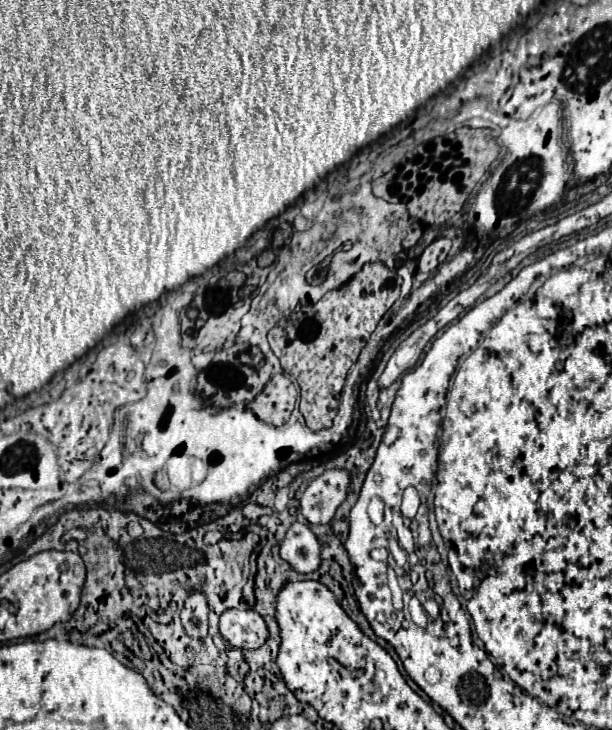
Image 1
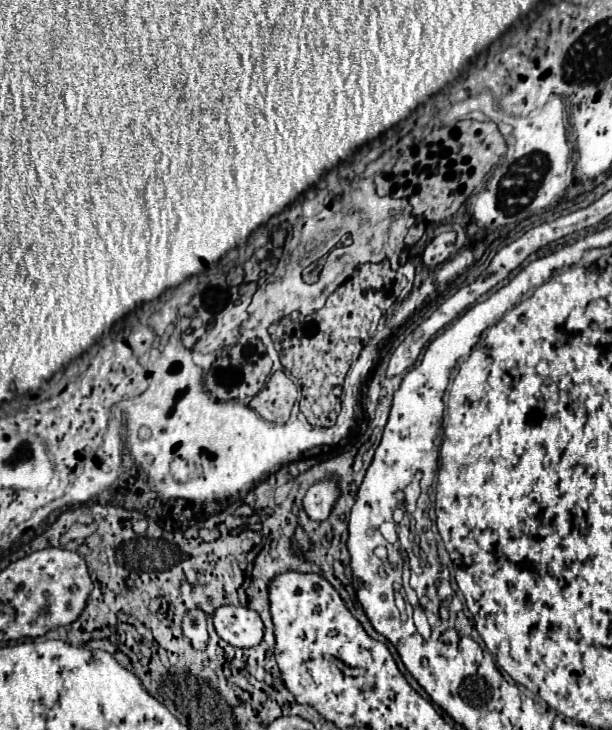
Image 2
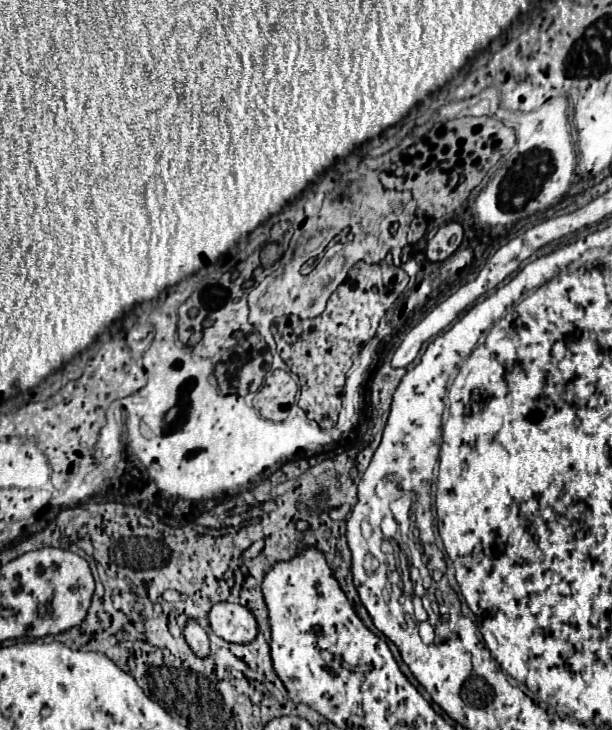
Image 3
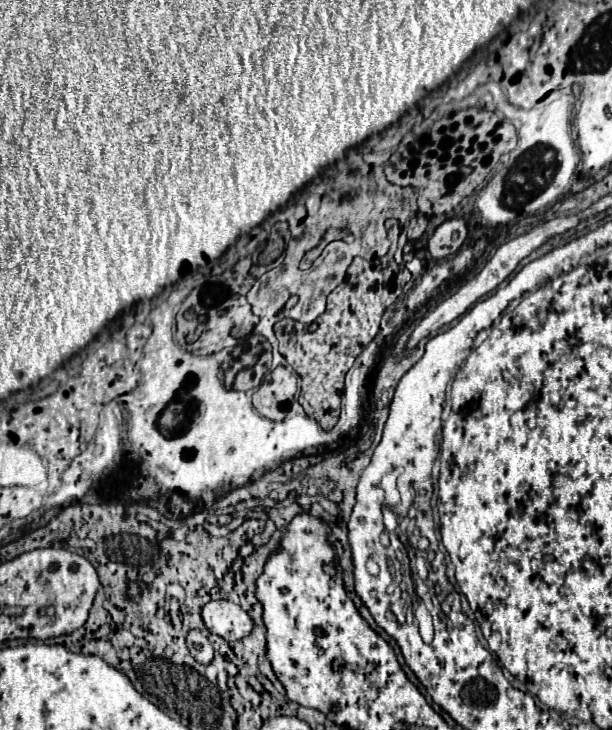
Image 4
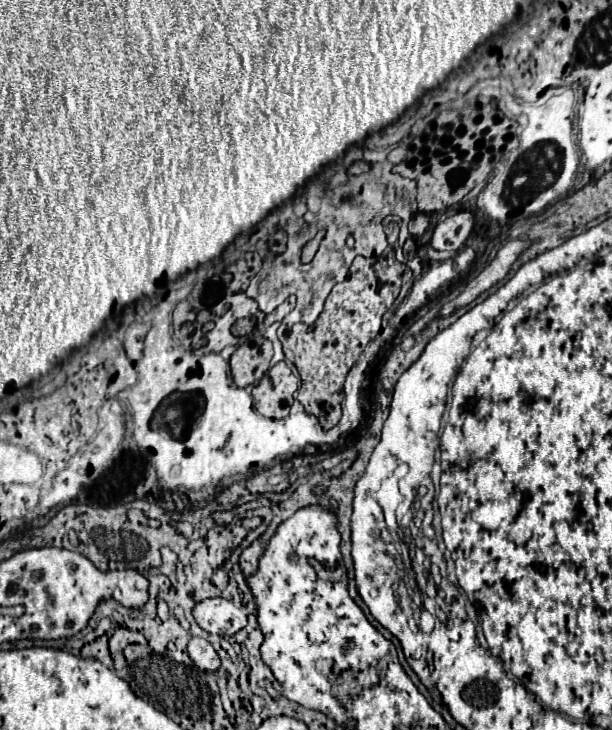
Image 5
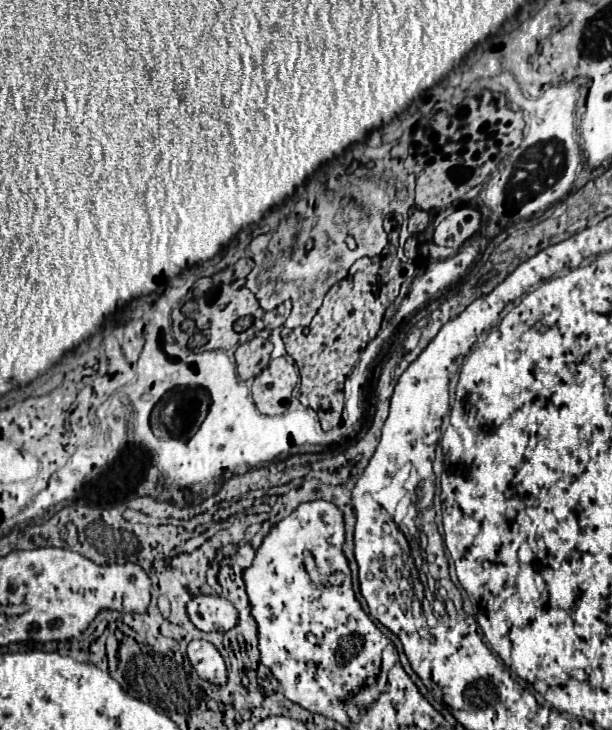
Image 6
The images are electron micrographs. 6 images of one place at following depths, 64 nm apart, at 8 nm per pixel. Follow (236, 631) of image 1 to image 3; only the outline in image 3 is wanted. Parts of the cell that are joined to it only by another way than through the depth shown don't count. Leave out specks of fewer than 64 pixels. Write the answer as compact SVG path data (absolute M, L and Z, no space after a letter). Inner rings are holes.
M218 602L208 610L208 622L216 636L226 642L246 644L252 642L258 634L258 624L252 612L240 604Z

